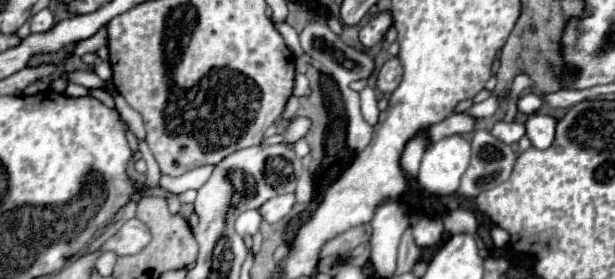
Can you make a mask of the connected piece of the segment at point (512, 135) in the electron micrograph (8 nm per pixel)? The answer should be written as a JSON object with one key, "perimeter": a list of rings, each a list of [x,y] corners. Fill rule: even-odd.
{"perimeter":[[[501,120],[501,122],[497,122],[497,124],[493,126],[491,134],[493,134],[497,140],[505,142],[505,144],[515,144],[515,142],[519,142],[519,138],[521,138],[525,132],[523,132],[521,122],[503,122],[503,120]]]}

